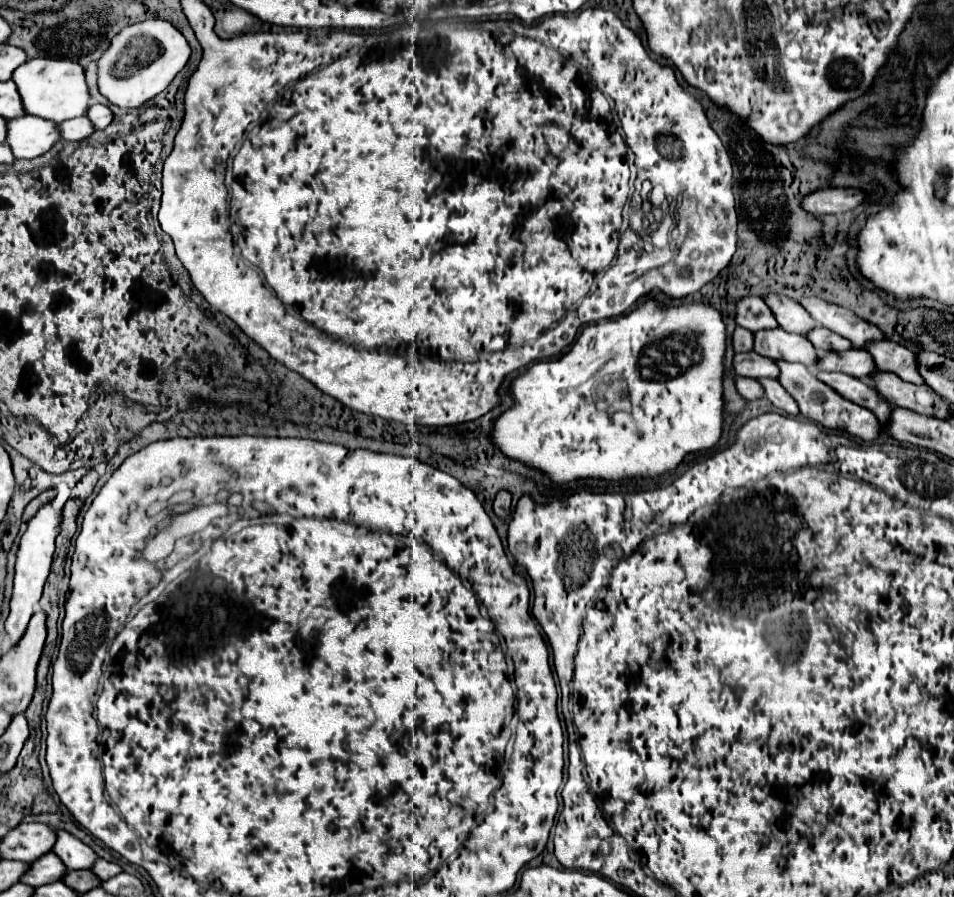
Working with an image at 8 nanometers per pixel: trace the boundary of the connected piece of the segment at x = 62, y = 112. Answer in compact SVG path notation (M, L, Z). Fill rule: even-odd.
M29 59L13 73L13 81L21 93L25 111L51 121L67 121L87 113L89 109L89 85L85 81L85 69L69 59Z

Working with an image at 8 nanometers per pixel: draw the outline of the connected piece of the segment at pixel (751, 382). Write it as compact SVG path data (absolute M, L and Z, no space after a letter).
M737 377L737 389L739 393L747 399L747 401L753 401L753 399L761 399L765 397L765 391L761 389L761 383L757 379L749 379L749 377Z

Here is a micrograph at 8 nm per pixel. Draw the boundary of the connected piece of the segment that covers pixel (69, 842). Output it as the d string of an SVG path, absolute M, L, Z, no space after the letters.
M57 829L57 843L53 847L53 853L59 855L69 869L91 869L99 859L99 855L89 845L85 845L71 833L59 829Z

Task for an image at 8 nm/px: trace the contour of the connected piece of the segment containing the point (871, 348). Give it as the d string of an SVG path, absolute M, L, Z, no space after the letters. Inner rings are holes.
M875 341L865 345L865 349L873 355L879 371L891 371L901 379L921 385L923 377L917 375L917 353L895 343L895 341Z

